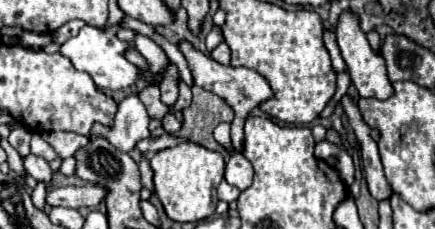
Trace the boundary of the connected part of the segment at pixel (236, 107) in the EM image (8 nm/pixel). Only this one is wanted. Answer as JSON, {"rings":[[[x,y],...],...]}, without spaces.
{"rings":[[[182,42],[182,44],[180,44],[180,50],[182,50],[182,54],[184,54],[186,60],[188,60],[188,66],[190,66],[192,76],[194,76],[194,84],[196,84],[196,86],[202,86],[204,90],[214,92],[216,96],[220,96],[220,98],[234,110],[234,120],[232,120],[232,146],[236,146],[236,150],[240,152],[242,146],[244,146],[244,120],[246,120],[248,114],[250,114],[254,108],[258,108],[262,102],[274,98],[274,92],[272,92],[270,84],[268,84],[266,78],[260,76],[256,70],[222,66],[222,64],[210,60],[206,54],[194,50],[188,42]]]}

